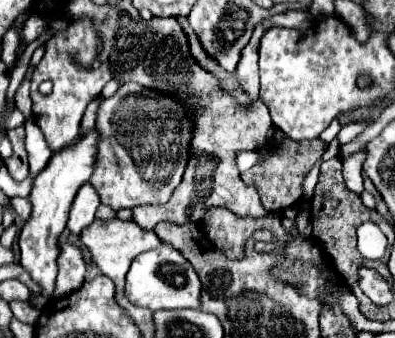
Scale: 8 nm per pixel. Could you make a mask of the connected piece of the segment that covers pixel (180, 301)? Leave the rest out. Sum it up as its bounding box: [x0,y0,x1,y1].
[125,243,201,311]

